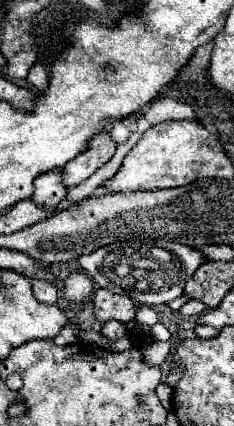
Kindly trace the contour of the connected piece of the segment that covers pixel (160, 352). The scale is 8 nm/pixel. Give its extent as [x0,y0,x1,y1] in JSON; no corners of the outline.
[142,338,182,366]

